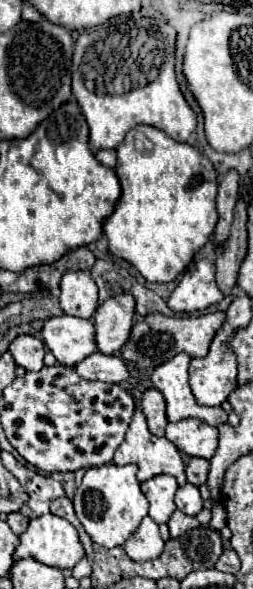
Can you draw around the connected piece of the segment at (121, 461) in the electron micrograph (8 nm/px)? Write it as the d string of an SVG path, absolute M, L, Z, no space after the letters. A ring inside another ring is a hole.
M138 407L134 411L134 417L132 417L132 423L130 423L130 429L126 433L126 439L124 443L116 449L116 455L114 455L114 463L116 465L128 465L128 463L136 463L138 465L138 481L148 481L160 473L168 473L172 477L176 477L176 481L179 485L184 485L187 482L186 473L184 473L184 461L182 461L182 453L178 451L178 447L168 441L166 437L156 437L148 431L148 425L146 425L146 417L142 413L142 409Z

